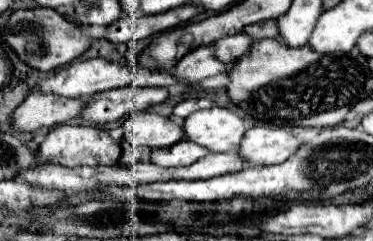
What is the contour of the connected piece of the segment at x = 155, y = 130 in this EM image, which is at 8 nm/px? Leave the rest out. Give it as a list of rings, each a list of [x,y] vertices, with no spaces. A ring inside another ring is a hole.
[[[134,112],[126,118],[122,124],[124,128],[124,140],[138,148],[166,148],[184,138],[184,132],[180,126],[176,126],[170,118],[164,118],[160,114],[150,112]]]

